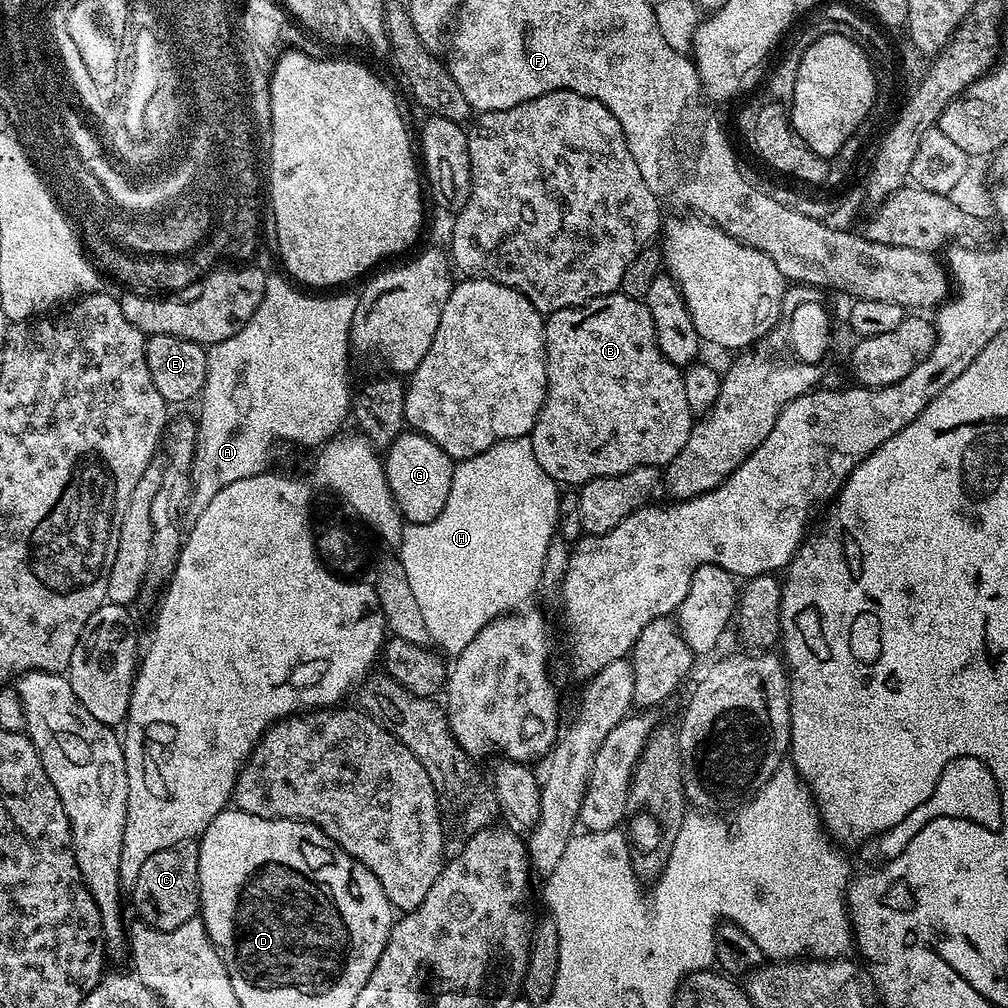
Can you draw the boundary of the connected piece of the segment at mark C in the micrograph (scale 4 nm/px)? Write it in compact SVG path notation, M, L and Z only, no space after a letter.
M183 840L181 844L158 850L142 862L138 878L130 885L132 904L141 921L163 932L178 930L182 922L197 919L200 911L200 883L198 882L198 854L200 846L196 840Z

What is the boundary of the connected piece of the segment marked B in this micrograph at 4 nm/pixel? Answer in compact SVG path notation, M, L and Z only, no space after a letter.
M622 291L611 292L605 296L596 296L573 308L563 308L557 312L547 313L544 321L544 362L548 365L548 389L542 410L534 422L530 433L534 458L538 458L538 466L550 474L557 485L579 486L594 478L617 476L626 470L634 470L638 466L666 466L686 446L686 438L690 438L694 417L690 406L686 403L686 386L684 373L677 365L670 363L658 350L654 334L654 318L643 300L630 298Z

